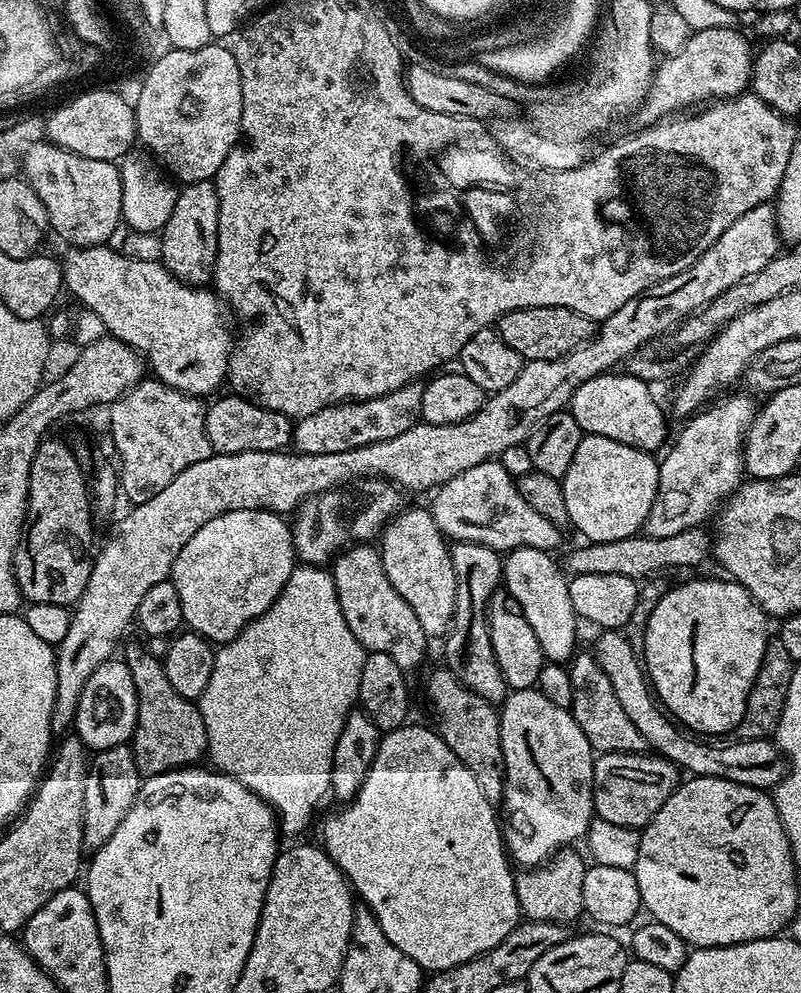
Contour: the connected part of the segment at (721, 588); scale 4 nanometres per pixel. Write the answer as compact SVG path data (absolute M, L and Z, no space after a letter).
M731 578L723 579L688 580L677 588L669 587L658 606L654 606L644 631L642 664L657 701L671 719L683 725L689 733L704 738L727 737L738 722L742 722L748 695L765 667L764 655L770 643L770 620L764 609L741 584Z

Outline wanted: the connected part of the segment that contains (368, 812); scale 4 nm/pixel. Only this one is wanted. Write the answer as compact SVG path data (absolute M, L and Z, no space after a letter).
M405 723L403 728L393 728L391 732L383 733L374 762L370 766L358 794L352 800L347 801L344 807L341 807L344 809L337 816L325 818L322 847L343 872L353 893L359 899L360 896L364 899L361 900L363 907L374 914L378 926L382 926L382 934L386 934L386 938L390 942L394 942L394 946L398 946L398 950L402 950L402 954L406 954L406 958L414 958L414 962L418 962L420 969L431 974L450 970L454 966L475 956L481 956L482 953L489 952L491 948L498 946L498 942L502 942L506 938L506 934L510 934L510 930L514 930L516 925L521 923L522 913L516 893L514 868L510 863L509 853L504 847L501 821L496 821L496 812L492 809L495 808L493 801L488 800L486 794L482 794L482 786L478 786L474 774L470 774L470 770L466 770L466 766L462 766L462 762L458 762L454 750L450 750L450 746L446 746L439 731L432 729L431 732L430 729L423 728L420 724L412 723Z

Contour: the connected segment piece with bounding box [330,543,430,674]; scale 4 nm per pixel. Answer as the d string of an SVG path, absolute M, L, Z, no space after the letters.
M371 543L346 548L331 561L330 571L334 578L334 590L338 594L338 606L342 606L342 618L346 618L350 634L358 638L365 653L390 654L402 671L412 674L423 662L430 638L422 630L414 610L410 610L410 602L406 602L406 598L390 586L379 551Z

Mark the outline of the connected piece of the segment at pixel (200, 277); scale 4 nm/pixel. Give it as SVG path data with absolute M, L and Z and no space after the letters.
M212 180L185 184L174 202L174 214L159 233L159 259L167 272L184 284L208 286L213 283L218 250L218 194Z

